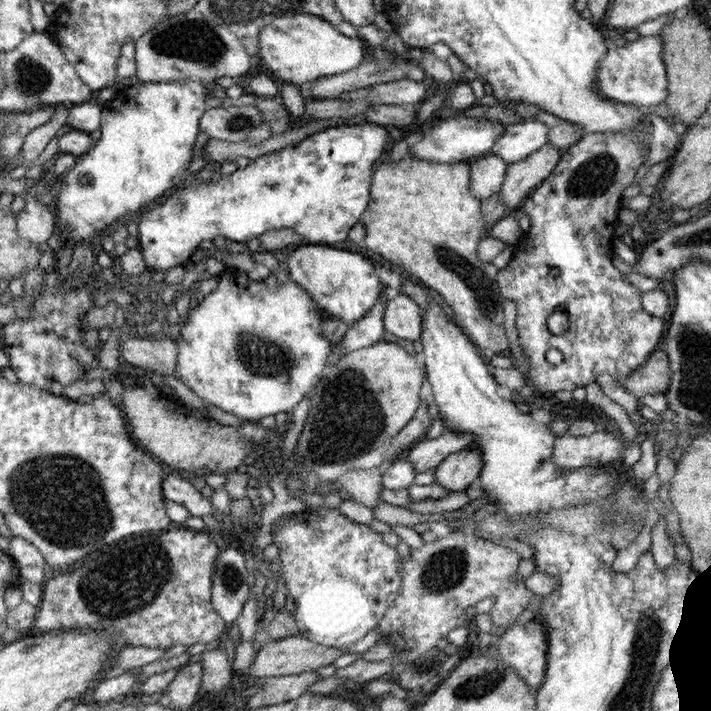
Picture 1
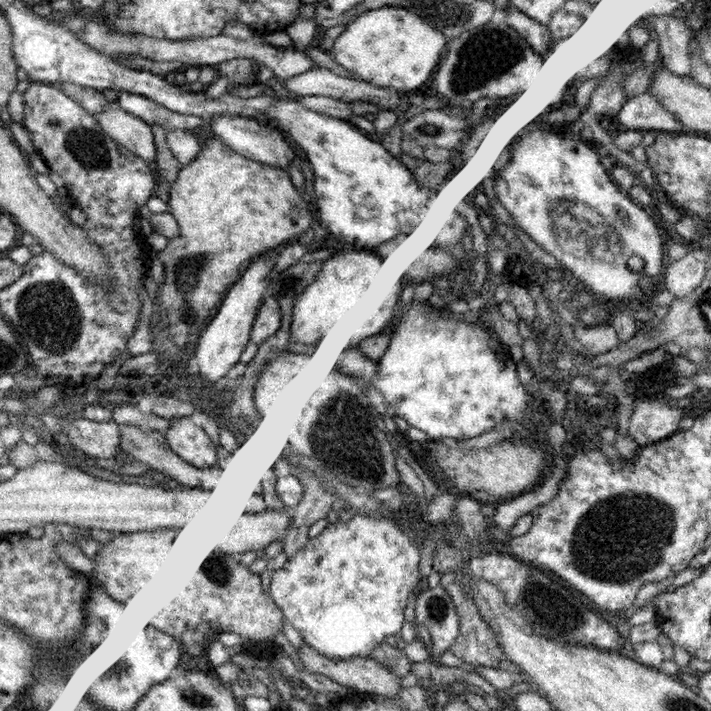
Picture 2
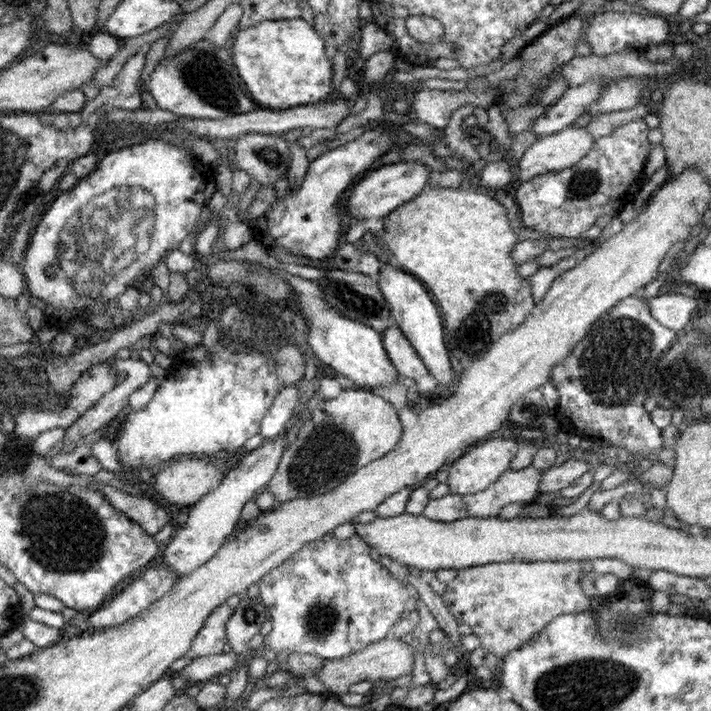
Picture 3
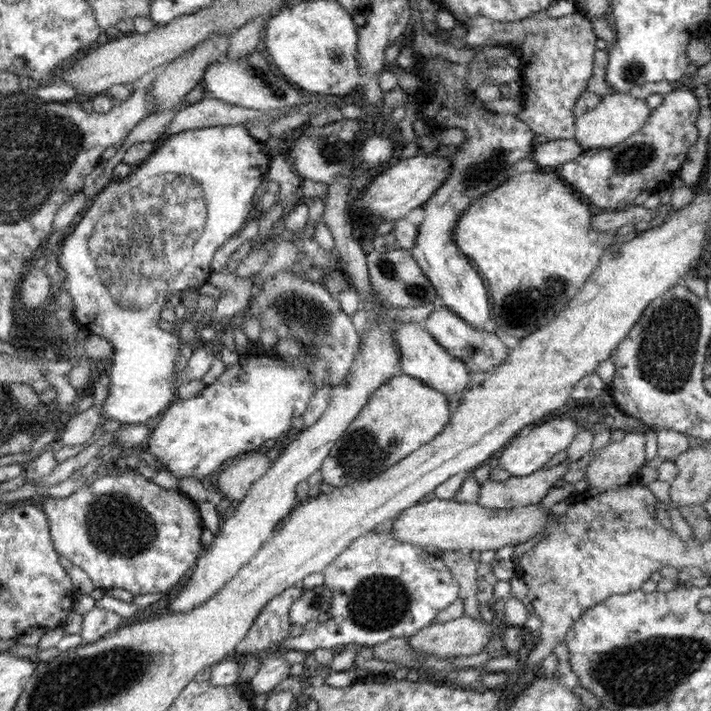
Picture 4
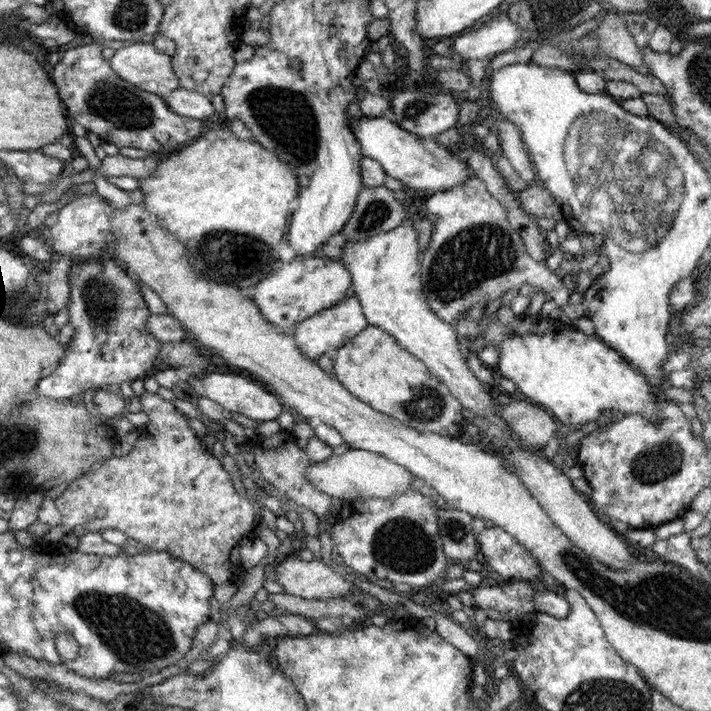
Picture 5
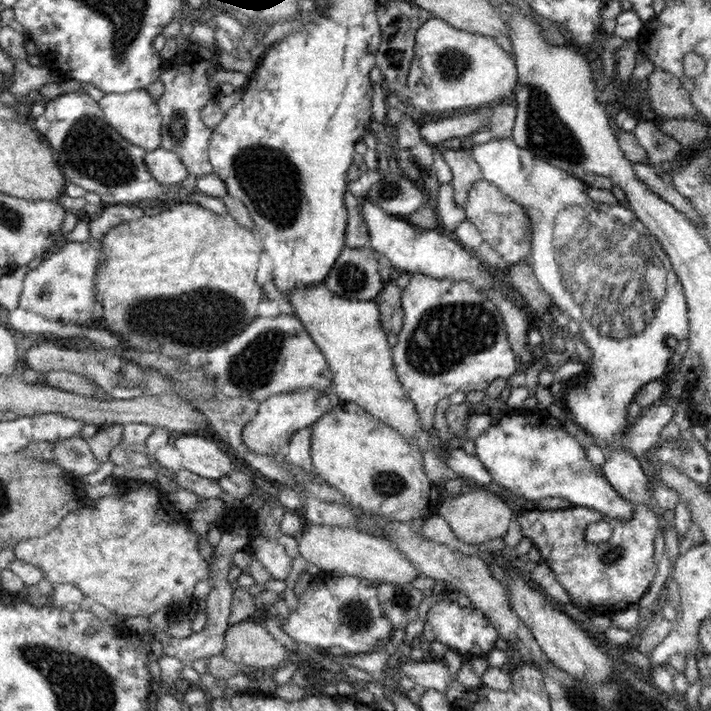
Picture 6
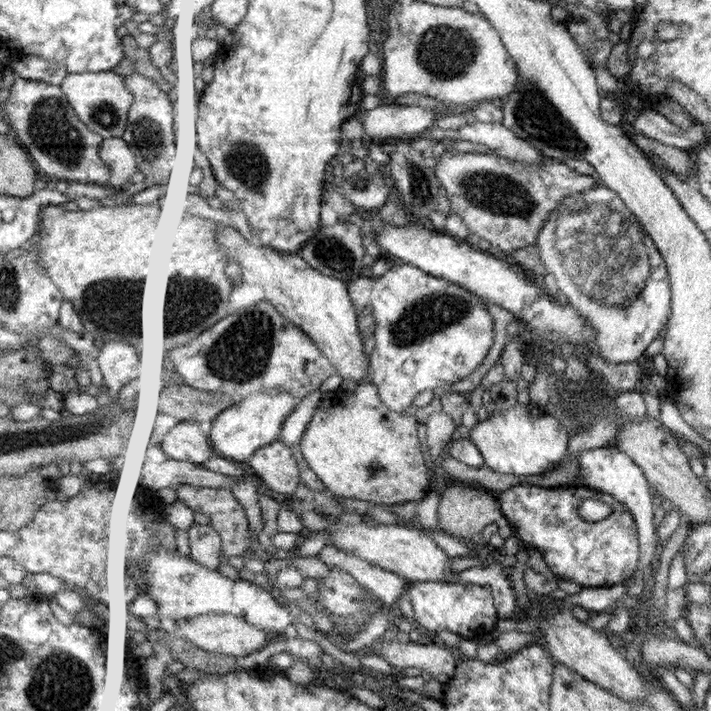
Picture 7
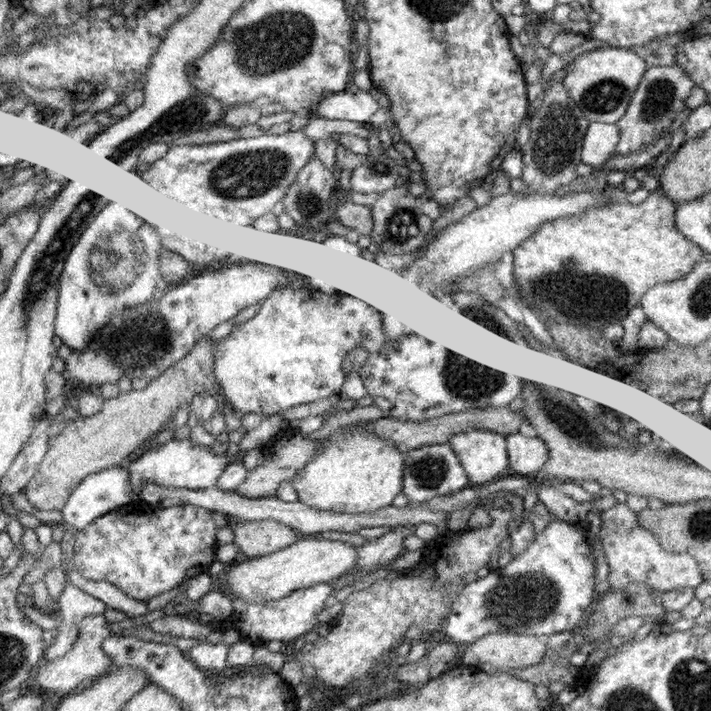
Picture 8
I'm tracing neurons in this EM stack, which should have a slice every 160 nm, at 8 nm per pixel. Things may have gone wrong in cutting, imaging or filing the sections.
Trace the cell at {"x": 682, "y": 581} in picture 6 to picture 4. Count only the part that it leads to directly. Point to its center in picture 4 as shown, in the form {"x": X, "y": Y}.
{"x": 12, "y": 580}

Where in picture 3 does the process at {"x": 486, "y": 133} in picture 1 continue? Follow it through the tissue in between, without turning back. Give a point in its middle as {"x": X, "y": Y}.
{"x": 376, "y": 195}

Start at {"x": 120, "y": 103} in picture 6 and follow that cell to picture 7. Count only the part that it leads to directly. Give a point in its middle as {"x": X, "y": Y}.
{"x": 103, "y": 103}

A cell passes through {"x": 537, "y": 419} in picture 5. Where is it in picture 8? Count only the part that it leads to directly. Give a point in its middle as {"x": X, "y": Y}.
{"x": 253, "y": 538}

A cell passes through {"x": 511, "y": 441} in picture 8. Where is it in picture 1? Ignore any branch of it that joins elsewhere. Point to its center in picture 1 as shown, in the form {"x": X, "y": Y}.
{"x": 461, "y": 468}

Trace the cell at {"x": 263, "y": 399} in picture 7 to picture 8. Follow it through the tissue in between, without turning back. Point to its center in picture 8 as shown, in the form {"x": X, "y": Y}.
{"x": 481, "y": 456}

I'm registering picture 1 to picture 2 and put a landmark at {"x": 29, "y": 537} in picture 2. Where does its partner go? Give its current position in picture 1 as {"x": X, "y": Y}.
{"x": 628, "y": 558}

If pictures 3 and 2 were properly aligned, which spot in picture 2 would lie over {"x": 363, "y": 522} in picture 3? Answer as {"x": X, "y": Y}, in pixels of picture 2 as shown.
{"x": 317, "y": 514}

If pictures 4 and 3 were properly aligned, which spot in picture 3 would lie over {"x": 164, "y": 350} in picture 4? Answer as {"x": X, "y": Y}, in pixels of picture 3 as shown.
{"x": 116, "y": 361}

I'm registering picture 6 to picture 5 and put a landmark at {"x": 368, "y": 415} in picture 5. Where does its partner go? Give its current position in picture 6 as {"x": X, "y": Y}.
{"x": 334, "y": 485}

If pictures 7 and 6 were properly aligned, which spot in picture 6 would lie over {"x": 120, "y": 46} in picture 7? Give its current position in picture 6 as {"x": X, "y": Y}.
{"x": 158, "y": 60}

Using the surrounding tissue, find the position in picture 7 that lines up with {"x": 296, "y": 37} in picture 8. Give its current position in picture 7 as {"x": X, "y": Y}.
{"x": 436, "y": 47}

